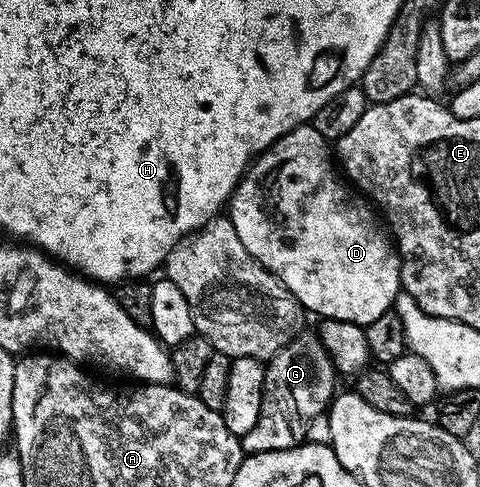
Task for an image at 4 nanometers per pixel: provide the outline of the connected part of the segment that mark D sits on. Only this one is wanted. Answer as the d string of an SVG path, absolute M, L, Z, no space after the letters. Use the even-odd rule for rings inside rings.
M303 125L292 129L287 135L277 139L268 150L262 152L247 167L246 174L238 180L238 188L230 196L228 217L232 221L240 241L244 241L244 249L248 249L248 253L252 253L252 257L256 257L256 261L260 261L264 267L268 268L298 298L299 304L307 312L315 311L322 319L339 319L366 328L369 323L376 321L376 317L384 317L384 313L393 308L394 299L402 286L402 268L396 244L388 234L387 228L380 222L375 208L353 186L348 185L347 180L340 174L335 156L332 154L331 144L324 137L320 137L320 133L316 133L313 125Z

